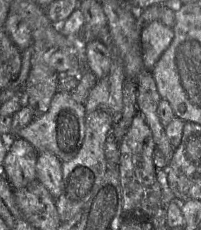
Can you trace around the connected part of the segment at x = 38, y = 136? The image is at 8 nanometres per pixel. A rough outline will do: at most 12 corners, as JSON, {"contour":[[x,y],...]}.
{"contour":[[57,91],[49,110],[17,132],[61,162],[79,153],[86,110]]}

